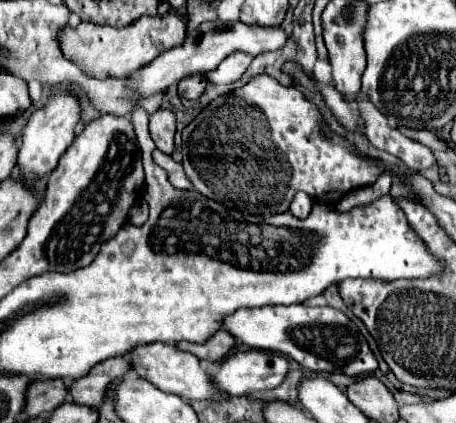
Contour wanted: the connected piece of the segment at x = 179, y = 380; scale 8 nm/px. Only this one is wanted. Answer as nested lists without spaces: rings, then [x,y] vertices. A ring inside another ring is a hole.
[[[146,343],[146,345],[138,345],[132,349],[130,357],[130,365],[132,371],[142,377],[148,379],[152,385],[156,385],[158,389],[166,391],[166,393],[176,393],[188,401],[192,399],[212,399],[212,397],[224,397],[222,393],[216,391],[214,383],[210,383],[208,373],[200,367],[200,361],[196,357],[192,357],[190,353],[178,351],[174,345],[166,345],[166,343]]]

